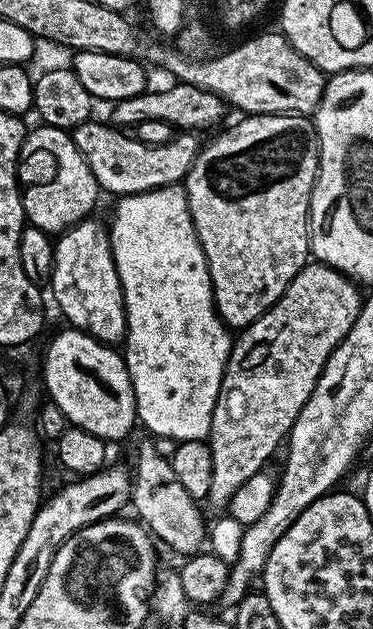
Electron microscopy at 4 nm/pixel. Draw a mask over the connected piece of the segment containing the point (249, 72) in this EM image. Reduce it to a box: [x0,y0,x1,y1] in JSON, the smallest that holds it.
[145,31,327,116]

